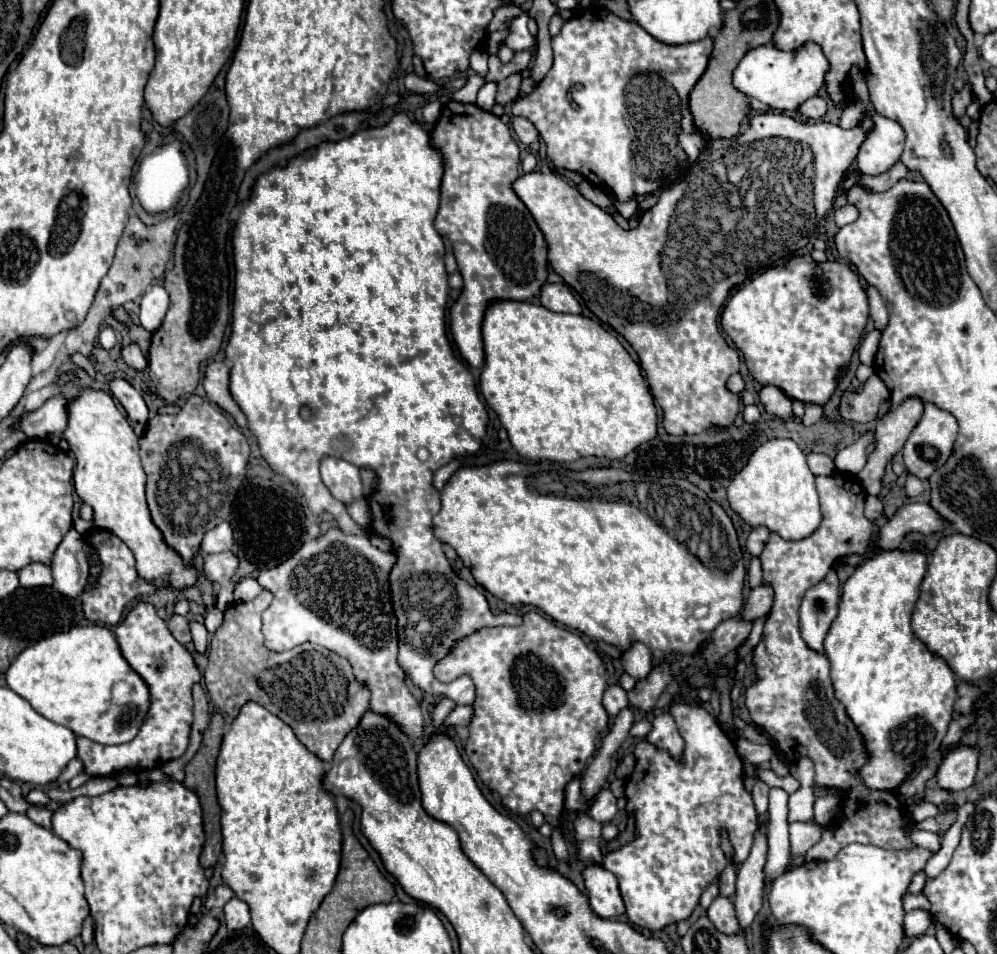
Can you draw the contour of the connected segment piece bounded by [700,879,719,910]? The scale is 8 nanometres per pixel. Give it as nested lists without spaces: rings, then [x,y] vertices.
[[[719,880],[713,881],[713,884],[710,884],[706,890],[702,893],[700,897],[701,906],[707,910],[713,900],[718,896],[719,892]]]

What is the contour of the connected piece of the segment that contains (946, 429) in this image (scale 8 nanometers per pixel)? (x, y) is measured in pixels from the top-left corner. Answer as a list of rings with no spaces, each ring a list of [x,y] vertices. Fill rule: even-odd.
[[[925,402],[923,418],[919,420],[919,424],[915,426],[915,430],[911,432],[911,436],[907,438],[907,442],[905,442],[903,450],[901,450],[907,472],[917,476],[919,480],[929,480],[931,472],[939,470],[949,460],[955,438],[957,438],[957,420],[949,412],[937,408],[935,404]]]

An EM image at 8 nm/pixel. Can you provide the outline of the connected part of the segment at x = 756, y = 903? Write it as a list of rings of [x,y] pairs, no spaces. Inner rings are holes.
[[[763,822],[757,828],[751,854],[741,864],[739,876],[737,876],[735,910],[737,910],[741,928],[749,926],[763,906],[763,898],[767,892],[767,882],[763,876],[765,862],[767,862],[767,822]]]

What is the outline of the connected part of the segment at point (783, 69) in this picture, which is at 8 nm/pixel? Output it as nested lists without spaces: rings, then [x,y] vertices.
[[[815,42],[803,44],[795,52],[783,52],[775,44],[763,44],[749,50],[733,72],[733,84],[737,90],[749,98],[757,98],[777,110],[797,110],[805,100],[815,96],[825,86],[825,74],[829,70],[829,60]]]

